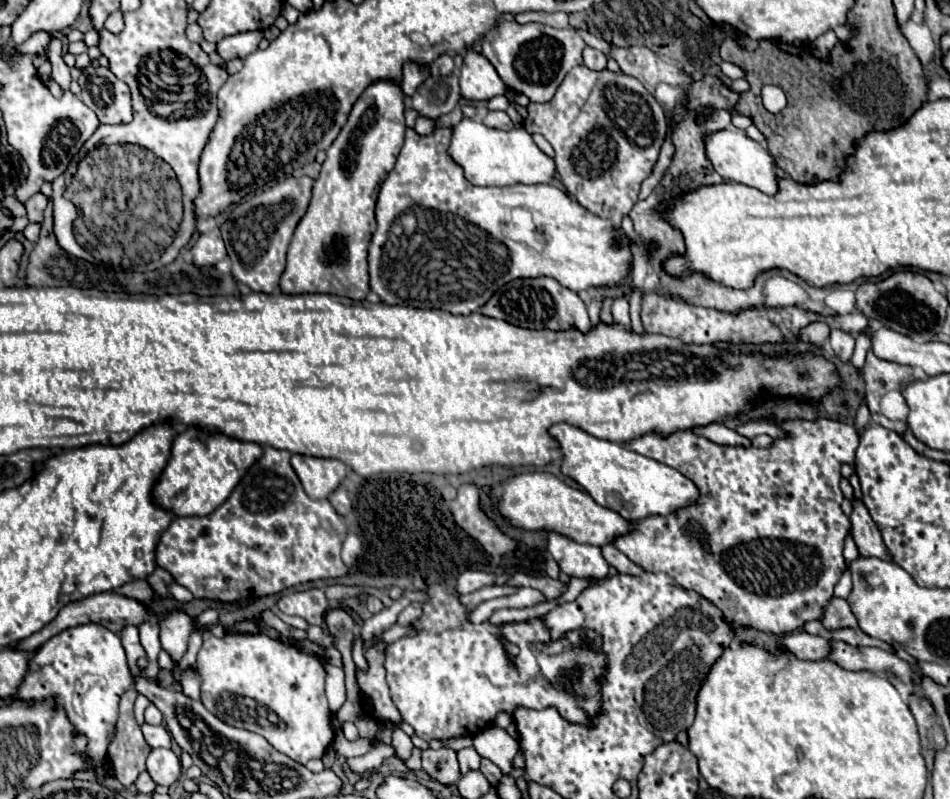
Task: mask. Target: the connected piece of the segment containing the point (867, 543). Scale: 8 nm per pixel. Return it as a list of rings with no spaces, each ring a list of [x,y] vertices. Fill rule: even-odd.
[[[854,500],[854,512],[852,512],[852,538],[858,546],[860,556],[864,558],[880,558],[880,560],[892,560],[878,526],[874,524],[874,520],[870,518],[868,510],[864,508],[864,504],[860,500]]]

